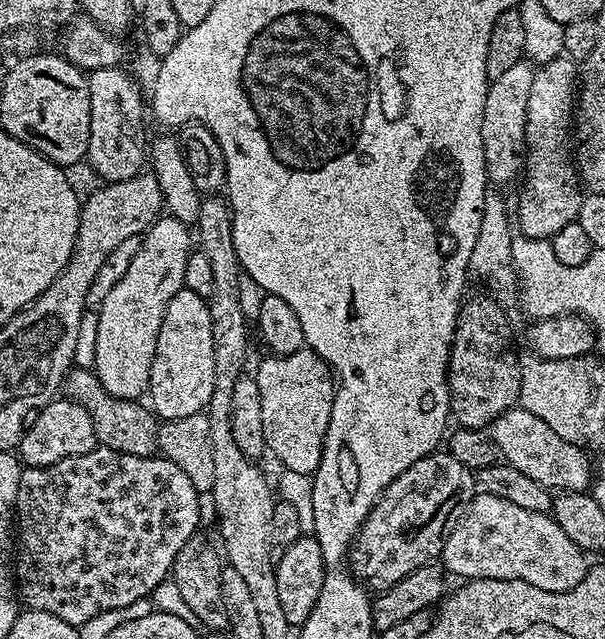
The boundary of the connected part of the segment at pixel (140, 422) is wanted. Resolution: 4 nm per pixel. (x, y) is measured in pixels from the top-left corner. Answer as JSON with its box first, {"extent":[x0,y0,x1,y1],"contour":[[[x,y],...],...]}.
{"extent":[63,369,158,458],"contour":[[[70,369],[65,375],[63,394],[70,402],[78,402],[80,406],[87,408],[87,416],[91,416],[91,424],[95,424],[95,436],[100,445],[140,458],[152,458],[158,453],[157,415],[148,405],[140,406],[140,401],[111,396],[92,370]]]}

